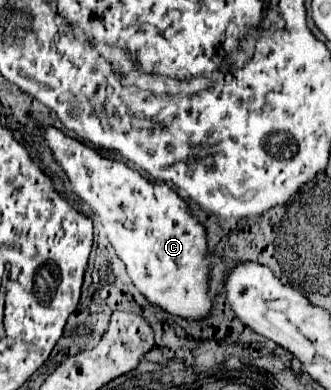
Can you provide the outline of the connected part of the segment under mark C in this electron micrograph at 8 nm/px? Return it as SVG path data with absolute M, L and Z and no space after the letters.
M44 126L44 142L52 150L54 160L66 172L72 190L78 198L88 204L88 208L100 218L104 232L114 246L118 258L126 264L126 270L134 282L134 286L152 302L164 308L170 314L200 320L210 314L212 300L208 298L208 262L206 262L206 232L204 226L188 212L186 202L166 184L148 182L136 170L128 168L118 160L110 160L100 156L90 146L82 144L76 138L70 138L56 130L54 126Z

